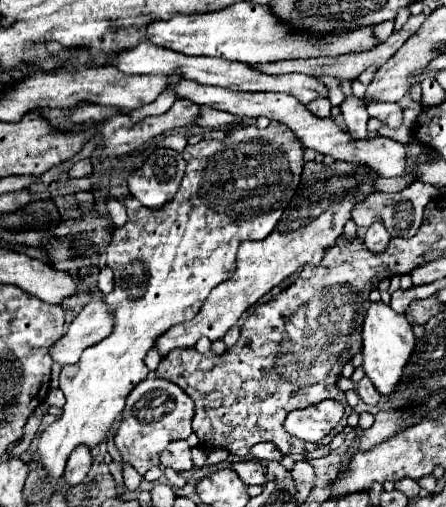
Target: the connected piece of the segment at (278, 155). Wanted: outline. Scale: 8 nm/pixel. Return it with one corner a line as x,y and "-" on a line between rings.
271,121
271,125
269,125
267,129
257,129
255,125
233,125
233,127
227,127
227,137
225,137
223,141
205,139
205,141
201,141
201,143
197,143
197,145
187,145
187,147
185,147
185,151
183,151
181,155
183,155
183,159
187,161
187,171
185,171
185,175
183,175
183,181
181,181
179,191
175,193
175,197
173,197
169,203
165,203
161,209
145,209
135,197
129,195
129,191
123,195
123,197
125,197
125,207
127,207
129,221
127,221
123,227
117,227
117,229
113,231
113,239
111,239
109,247
107,247
107,251
105,251
105,253
107,253
107,267
111,267
113,273
115,273
115,289
113,289
113,293
105,295
105,303
107,303
109,307
115,307
115,309
113,309
113,311
115,311
115,327
113,327
113,333
111,333
107,339
99,341
99,343
93,345
93,347
87,347
87,349
83,351
79,363
75,363
75,365
65,365
63,371
61,371
59,389
65,393
67,403
65,403
65,407
63,407
63,415
61,415
55,423
51,423
51,425
41,433
41,437
39,437
39,459
37,459
37,463
39,463
41,467
45,467
45,471
49,473
49,475
47,475
47,483
51,483
51,485
57,483
57,479
63,475
63,469
65,469
65,463
67,463
69,453
71,453
77,445
95,447
95,445
99,445
99,443
107,437
107,433
111,431
111,427
113,427
117,415
121,415
121,411
123,411
123,407
125,407
127,395
129,395
129,393
133,391
133,387
135,387
139,381
143,381
143,379
147,377
147,373
149,373
149,369
147,369
147,365
145,365
145,355
147,355
147,351
155,347
157,337
163,335
169,327
193,319
193,317
199,313
203,301
209,297
211,289
217,287
219,283
227,281
227,279
233,275
239,245
241,245
243,241
251,241
251,239
265,239
265,237
271,233
271,229
273,229
273,227
277,225
277,221
281,219
283,205
289,205
293,193
295,193
297,187
299,187
301,171
303,171
303,165
305,165
303,151
305,151
305,147
301,145
301,141
297,141
295,133
293,133
291,129
287,129
287,125
281,125
281,123
277,123
277,121

